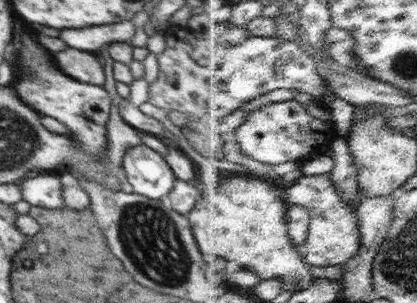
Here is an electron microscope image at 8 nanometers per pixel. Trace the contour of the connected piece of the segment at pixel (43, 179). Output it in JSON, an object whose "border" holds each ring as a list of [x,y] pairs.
{"border":[[[41,173],[34,178],[25,178],[20,184],[22,198],[31,206],[39,206],[47,209],[66,208],[62,198],[62,183],[58,175]]]}

